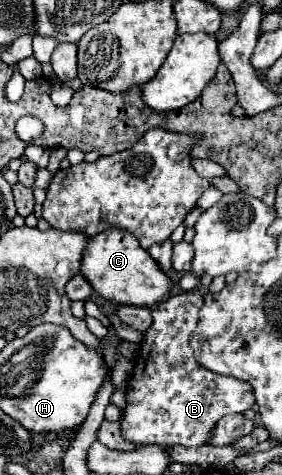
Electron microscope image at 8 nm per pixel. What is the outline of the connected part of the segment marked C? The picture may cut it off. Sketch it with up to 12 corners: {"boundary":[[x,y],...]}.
{"boundary":[[130,232],[88,240],[80,274],[114,304],[154,306],[172,282]]}

